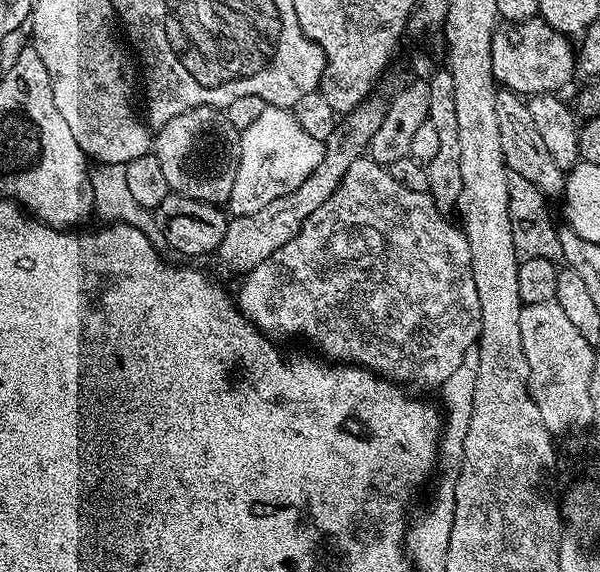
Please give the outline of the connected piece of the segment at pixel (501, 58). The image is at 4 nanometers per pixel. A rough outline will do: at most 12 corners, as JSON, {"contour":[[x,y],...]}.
{"contour":[[540,17],[496,26],[496,84],[562,92],[577,51]]}

